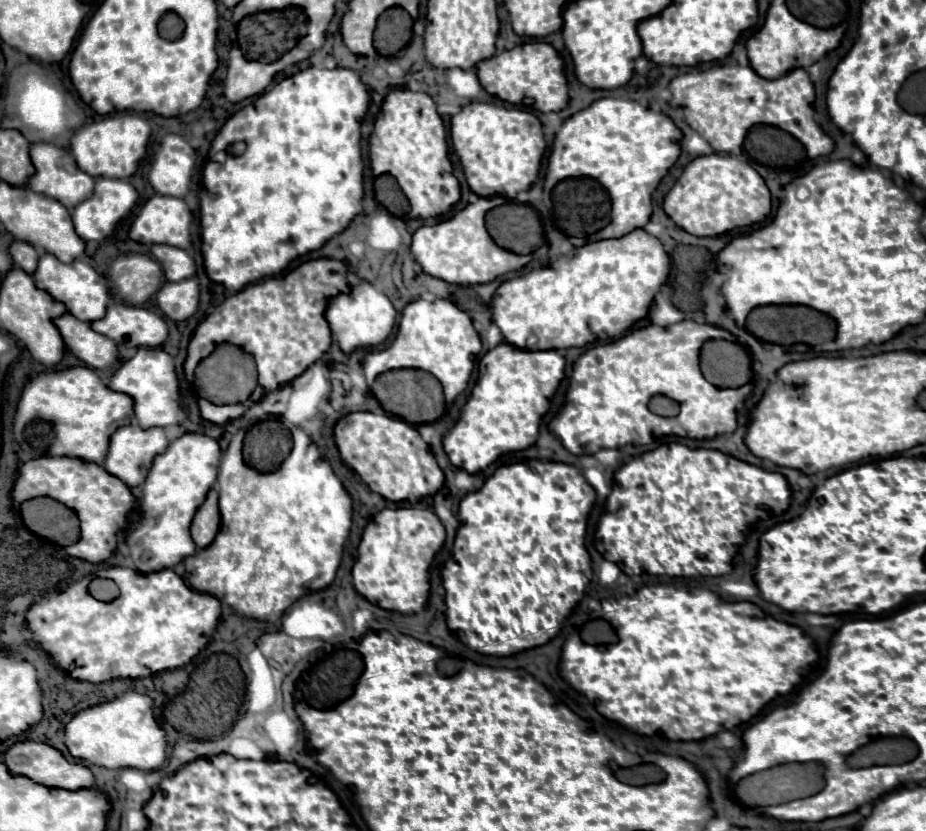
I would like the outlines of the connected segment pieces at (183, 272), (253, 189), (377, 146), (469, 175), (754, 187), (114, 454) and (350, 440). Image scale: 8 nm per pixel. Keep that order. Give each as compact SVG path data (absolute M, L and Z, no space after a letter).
M152 245L152 255L160 261L168 281L182 281L184 277L192 277L196 273L194 259L184 249L172 245Z
M308 67L306 71L300 71L292 77L286 77L284 81L280 81L272 91L266 91L264 95L260 95L254 103L246 105L244 109L240 109L238 113L234 113L224 127L218 131L216 139L212 141L212 153L224 151L228 149L232 143L236 141L246 141L248 147L242 155L232 155L230 159L226 159L224 163L218 161L208 161L208 165L204 167L204 187L200 191L200 221L202 221L202 255L204 255L204 265L206 265L206 273L212 281L222 283L226 289L244 289L248 283L258 281L262 277L270 277L276 275L280 271L284 271L294 259L298 259L300 255L306 255L310 251L320 249L330 237L342 233L350 221L362 211L362 171L364 171L364 163L362 163L362 153L360 153L360 123L368 111L370 105L370 93L366 89L366 85L362 83L360 75L352 69L318 69L318 67Z
M390 91L370 135L370 165L374 175L390 173L396 177L404 195L408 197L412 219L428 219L444 215L460 201L460 183L452 175L448 159L446 127L436 111L434 99L426 93Z
M470 103L452 117L450 135L454 149L464 165L466 181L476 195L500 195L504 199L514 199L520 191L526 191L538 179L546 141L542 123L536 115L492 103Z
M704 155L684 169L664 199L664 211L690 235L716 237L766 219L772 211L772 195L764 179L748 163L726 155Z
M136 423L124 425L110 439L110 449L108 449L108 457L104 461L104 469L108 473L112 473L114 477L122 479L128 487L138 487L144 483L144 477L148 475L148 469L152 467L152 459L158 453L164 453L166 447L168 447L168 439L166 439L162 427L142 429Z
M350 413L338 421L334 435L342 459L360 473L362 481L374 493L388 501L418 503L444 485L444 473L418 429L402 419L374 413Z

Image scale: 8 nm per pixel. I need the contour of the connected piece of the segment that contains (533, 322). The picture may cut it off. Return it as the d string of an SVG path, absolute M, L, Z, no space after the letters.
M634 229L632 233L618 239L604 239L584 245L576 249L572 257L562 257L540 271L532 271L518 287L510 287L510 279L504 281L498 287L498 297L492 303L494 323L500 327L506 343L530 351L602 343L620 337L620 333L628 331L636 321L648 315L654 295L662 289L668 275L670 255L664 251L664 245L644 229Z

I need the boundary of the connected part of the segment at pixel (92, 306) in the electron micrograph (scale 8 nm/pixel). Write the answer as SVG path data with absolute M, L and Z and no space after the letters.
M44 253L40 257L40 263L38 263L38 269L34 273L34 281L36 281L36 287L54 295L56 301L62 301L68 309L70 315L74 315L76 319L80 321L98 321L100 317L104 317L106 313L106 305L108 305L108 289L106 285L102 285L98 273L86 263L86 261L80 261L76 259L74 263L62 263L58 261L54 255L50 253Z

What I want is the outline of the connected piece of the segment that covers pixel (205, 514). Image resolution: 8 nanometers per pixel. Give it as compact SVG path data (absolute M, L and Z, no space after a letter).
M212 489L204 501L204 505L196 511L192 521L192 539L196 547L208 547L220 529L220 511L218 511L218 491Z

